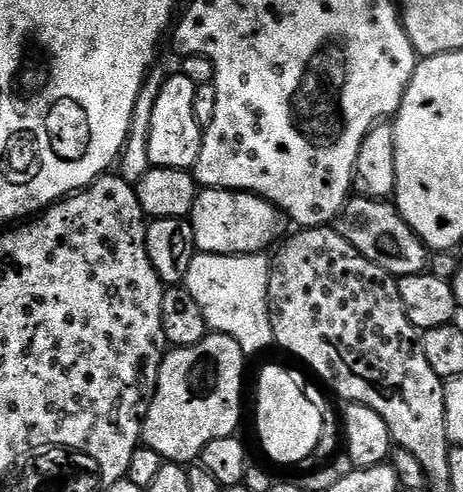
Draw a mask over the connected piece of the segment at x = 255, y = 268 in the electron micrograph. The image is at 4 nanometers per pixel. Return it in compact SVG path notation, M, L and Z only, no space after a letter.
M197 252L192 262L188 264L188 270L182 282L183 288L188 289L190 295L194 295L194 303L202 307L202 315L206 319L209 330L234 339L234 343L238 343L238 347L242 347L246 355L260 353L267 345L273 344L272 324L268 314L269 268L270 261L264 253L239 253L236 257L223 257L213 253Z

